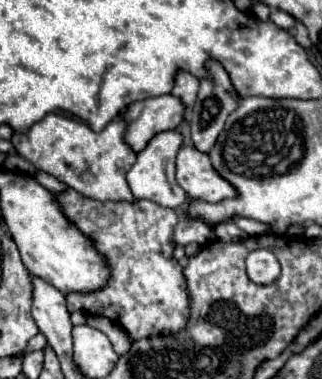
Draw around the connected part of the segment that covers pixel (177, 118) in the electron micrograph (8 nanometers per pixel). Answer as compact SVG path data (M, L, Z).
M173 95L135 101L123 111L123 121L127 125L123 139L139 153L157 133L179 127L183 121L183 103Z

